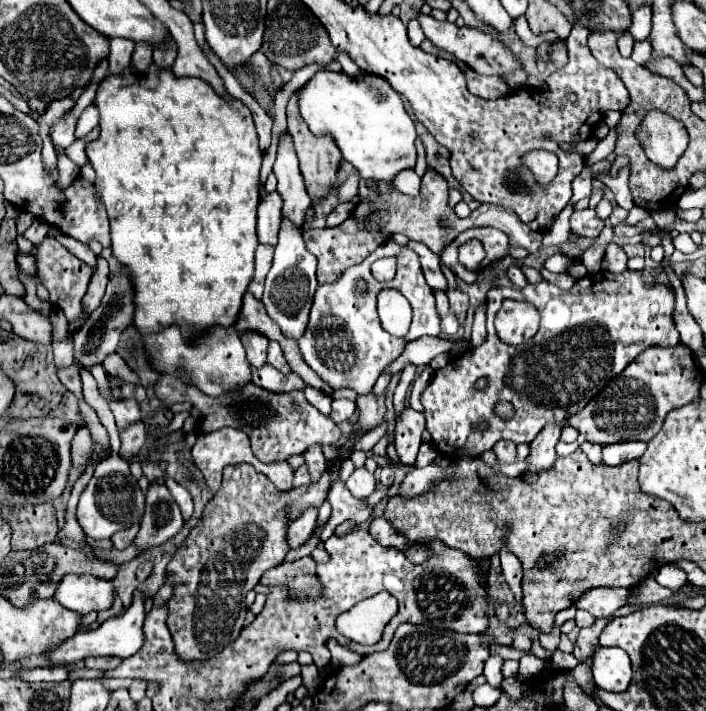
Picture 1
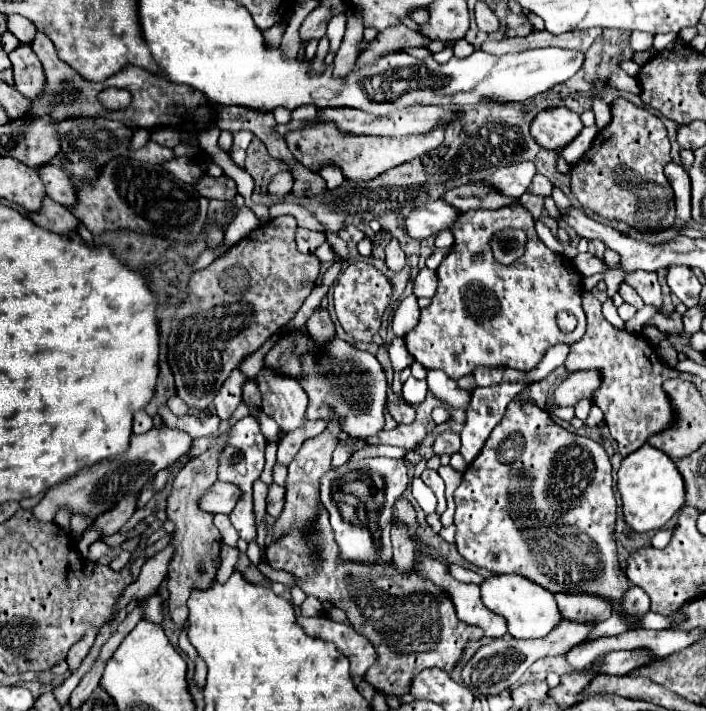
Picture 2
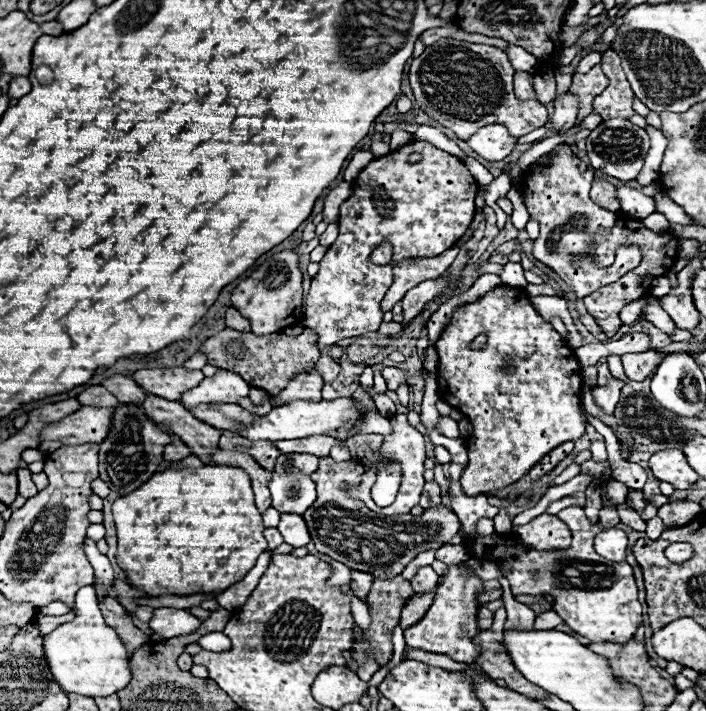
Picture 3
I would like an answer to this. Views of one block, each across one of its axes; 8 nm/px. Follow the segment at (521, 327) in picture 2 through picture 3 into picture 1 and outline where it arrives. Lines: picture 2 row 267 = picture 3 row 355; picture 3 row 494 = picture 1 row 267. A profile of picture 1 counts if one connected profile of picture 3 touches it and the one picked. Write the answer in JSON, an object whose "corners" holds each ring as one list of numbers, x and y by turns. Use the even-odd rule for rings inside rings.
{"corners":[[470,240,468,244,464,244,464,248,460,248,460,262,470,270,476,270,482,258,484,258,484,248,480,248,476,240]]}

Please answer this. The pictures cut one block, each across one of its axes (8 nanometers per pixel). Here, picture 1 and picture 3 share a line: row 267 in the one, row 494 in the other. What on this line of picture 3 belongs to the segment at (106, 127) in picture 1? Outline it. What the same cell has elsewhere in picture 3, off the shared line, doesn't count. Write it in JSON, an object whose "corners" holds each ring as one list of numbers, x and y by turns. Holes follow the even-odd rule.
{"corners":[[206,464,202,468,156,472,132,494,114,500,112,512,118,532,118,566,126,572,130,584,146,594,220,594,228,586,240,582,256,564,256,558,268,548,262,536,264,524,254,504,250,478,236,466]]}

